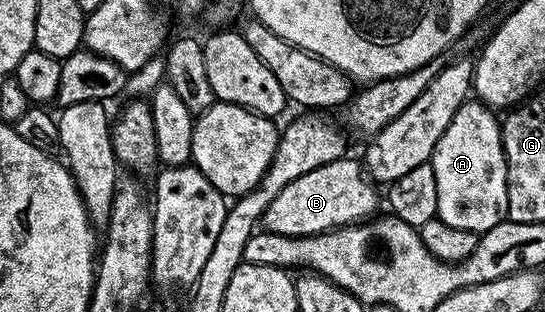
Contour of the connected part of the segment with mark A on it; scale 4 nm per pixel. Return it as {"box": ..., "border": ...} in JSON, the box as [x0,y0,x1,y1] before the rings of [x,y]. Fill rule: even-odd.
{"box":[431,101,509,236],"border":[[[466,101],[454,112],[447,128],[441,133],[431,159],[437,185],[436,217],[451,224],[451,228],[463,228],[478,236],[499,225],[509,209],[509,165],[505,163],[505,147],[501,144],[502,123],[499,118],[497,122],[493,114],[496,113],[480,101]]]}

